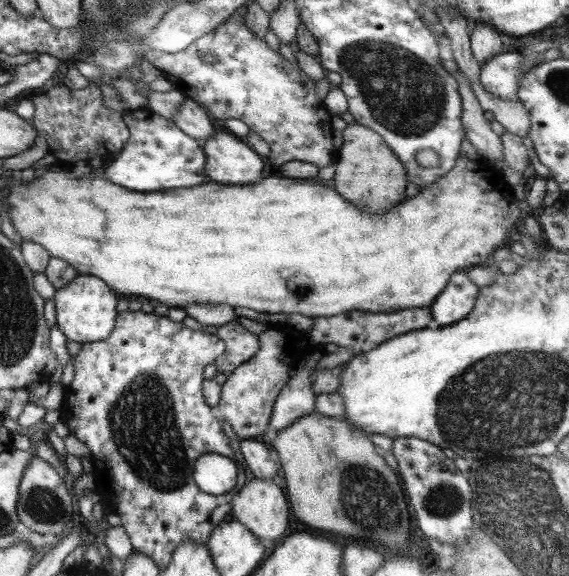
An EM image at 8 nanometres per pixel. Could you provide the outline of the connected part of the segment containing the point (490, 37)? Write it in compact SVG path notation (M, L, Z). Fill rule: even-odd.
M476 23L471 26L471 49L475 60L484 64L502 52L503 35L494 25Z

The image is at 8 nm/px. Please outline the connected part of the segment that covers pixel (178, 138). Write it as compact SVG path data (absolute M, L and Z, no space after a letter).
M128 108L122 118L130 137L115 159L106 164L103 174L106 180L138 193L188 188L210 181L205 174L206 157L201 143L184 134L161 111Z

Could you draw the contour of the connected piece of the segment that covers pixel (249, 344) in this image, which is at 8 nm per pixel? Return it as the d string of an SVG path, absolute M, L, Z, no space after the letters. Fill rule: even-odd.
M238 320L219 326L215 335L225 342L226 352L223 352L222 358L226 358L224 360L226 364L216 364L216 366L217 372L226 376L230 376L243 362L250 360L260 346L258 335L244 329Z

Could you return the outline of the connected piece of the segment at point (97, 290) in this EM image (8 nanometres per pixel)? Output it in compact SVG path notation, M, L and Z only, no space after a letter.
M77 274L70 284L55 292L56 324L68 341L82 344L106 339L115 327L119 298L100 277Z

